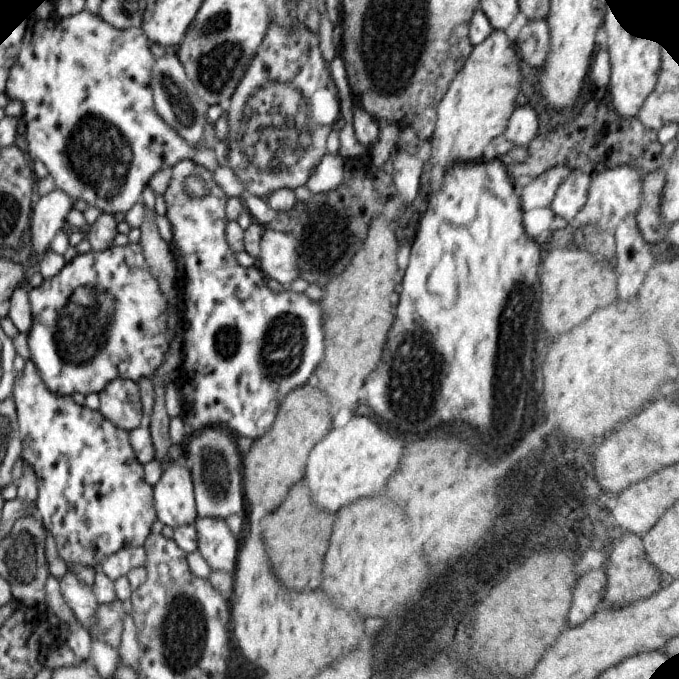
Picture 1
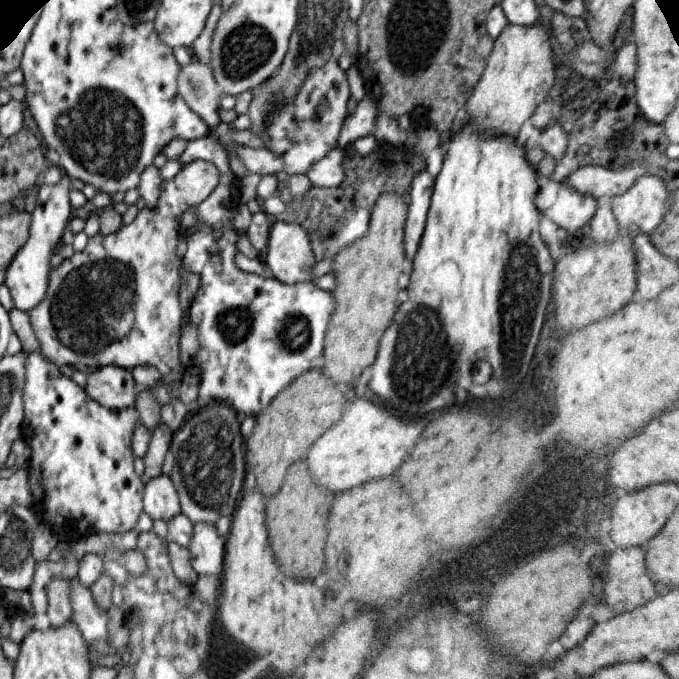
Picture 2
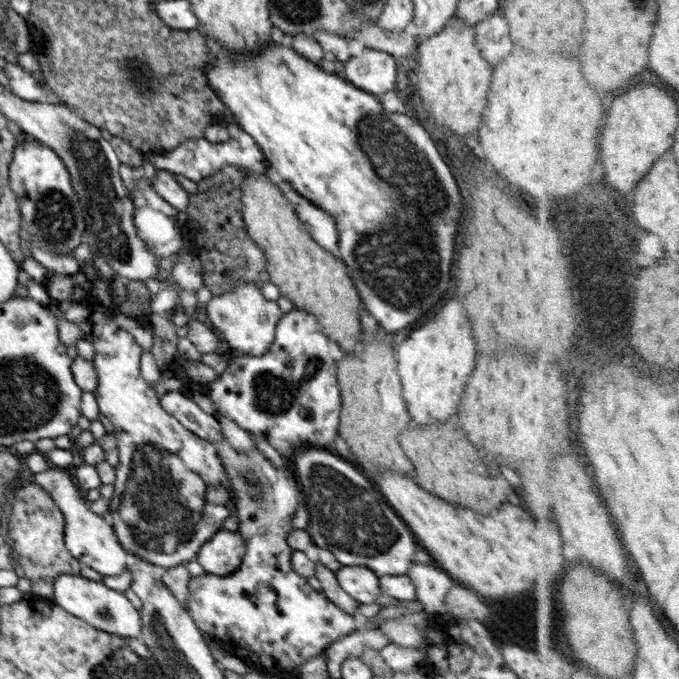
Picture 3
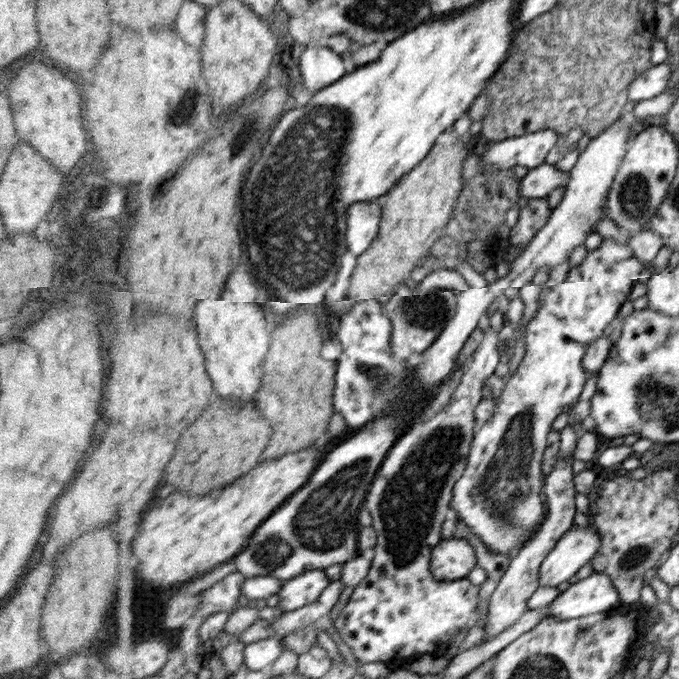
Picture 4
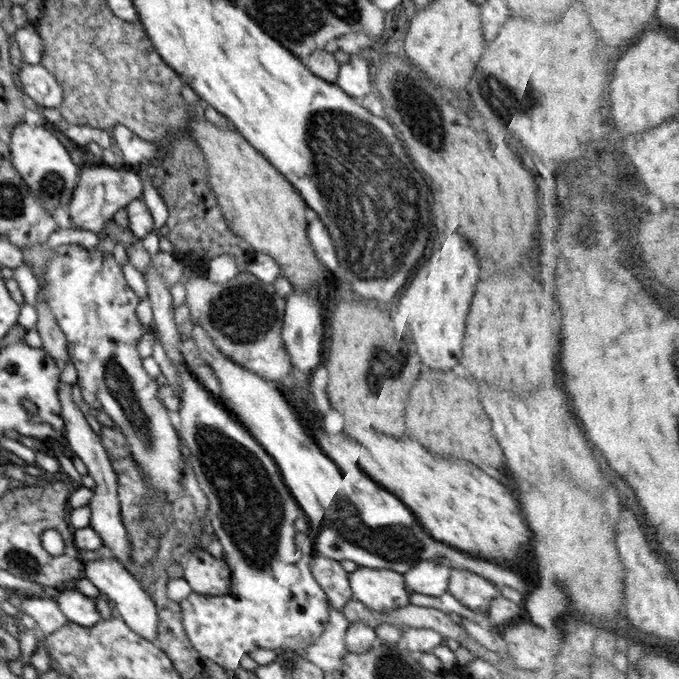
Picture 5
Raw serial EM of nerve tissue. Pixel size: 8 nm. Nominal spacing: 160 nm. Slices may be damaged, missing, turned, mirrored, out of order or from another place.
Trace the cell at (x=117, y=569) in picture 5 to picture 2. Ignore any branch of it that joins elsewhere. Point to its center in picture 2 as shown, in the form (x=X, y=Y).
(x=26, y=277)

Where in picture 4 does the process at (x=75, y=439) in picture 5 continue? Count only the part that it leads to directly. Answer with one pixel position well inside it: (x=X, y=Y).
(x=507, y=603)

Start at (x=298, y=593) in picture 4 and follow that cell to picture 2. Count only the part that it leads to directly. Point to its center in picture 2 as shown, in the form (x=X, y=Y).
(x=161, y=501)

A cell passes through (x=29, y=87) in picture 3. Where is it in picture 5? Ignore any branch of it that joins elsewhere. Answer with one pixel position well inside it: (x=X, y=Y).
(x=34, y=80)

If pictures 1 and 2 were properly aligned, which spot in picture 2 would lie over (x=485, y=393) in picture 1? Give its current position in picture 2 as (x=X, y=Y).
(x=481, y=402)

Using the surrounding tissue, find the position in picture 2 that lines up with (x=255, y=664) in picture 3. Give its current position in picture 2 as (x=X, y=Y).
(x=34, y=477)

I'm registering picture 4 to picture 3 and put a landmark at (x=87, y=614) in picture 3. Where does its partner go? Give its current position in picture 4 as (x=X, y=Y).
(x=581, y=614)

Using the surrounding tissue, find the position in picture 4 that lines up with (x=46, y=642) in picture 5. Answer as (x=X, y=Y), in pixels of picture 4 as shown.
(x=617, y=633)

